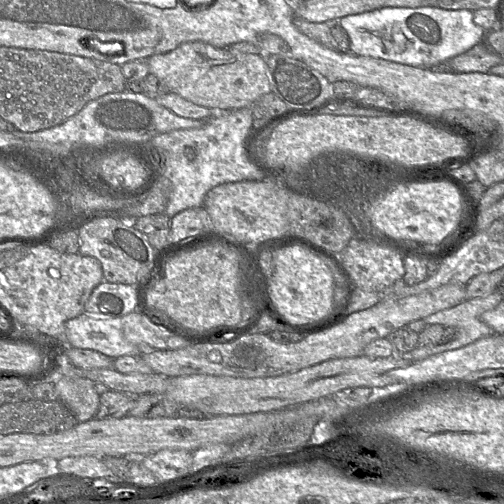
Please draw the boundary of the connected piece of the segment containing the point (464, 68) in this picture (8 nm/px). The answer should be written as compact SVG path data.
M487 37L470 50L451 58L451 68L461 73L488 73L499 64L502 64L502 57L488 47Z

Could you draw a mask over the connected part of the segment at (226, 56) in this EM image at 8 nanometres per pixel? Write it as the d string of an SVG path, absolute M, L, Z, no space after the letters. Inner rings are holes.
M201 41L185 42L170 52L152 55L146 62L149 72L162 80L170 91L212 111L251 107L255 102L259 101L262 95L271 92L269 71L265 57L241 53L233 50L232 47L217 48Z

